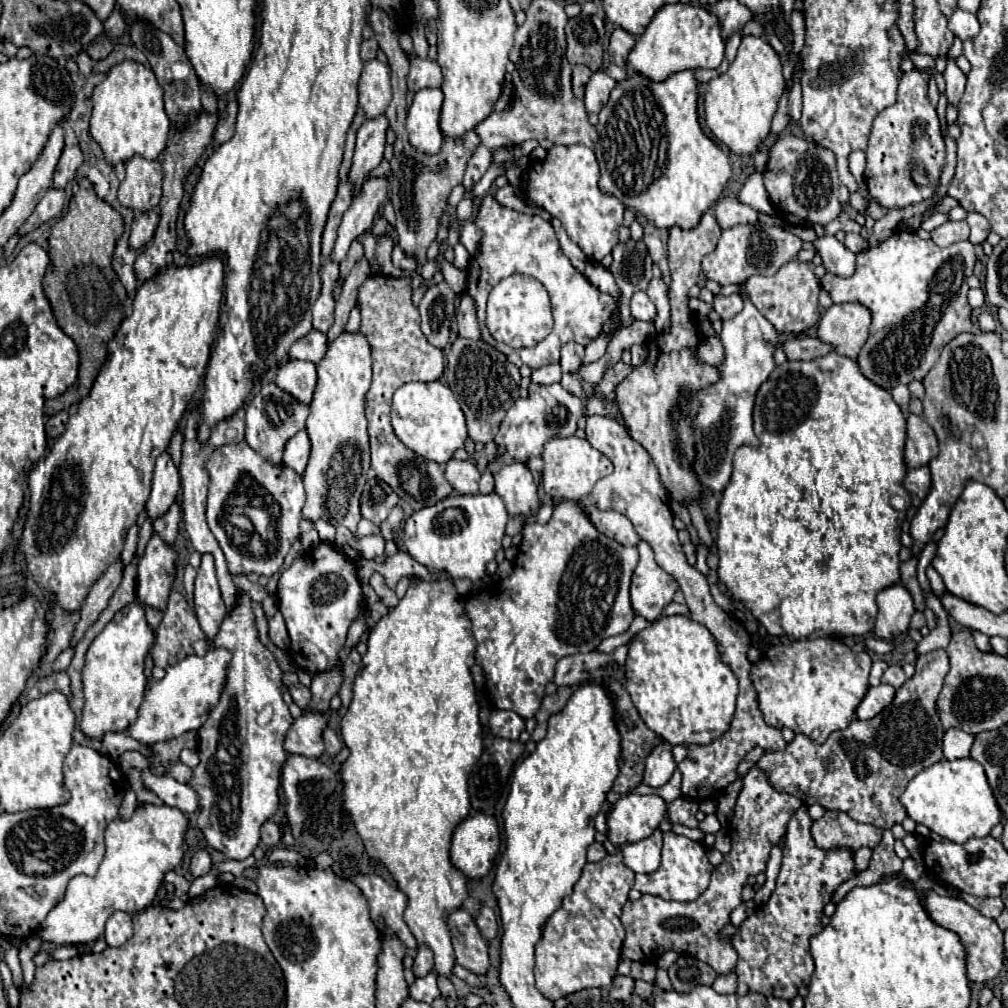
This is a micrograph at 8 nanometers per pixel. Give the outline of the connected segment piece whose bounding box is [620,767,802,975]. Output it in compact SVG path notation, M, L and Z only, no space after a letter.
M752 767L744 777L744 787L738 795L734 817L732 817L732 851L724 855L724 861L714 869L708 889L690 903L666 901L652 895L642 895L638 901L626 901L622 909L622 925L626 929L626 939L622 945L622 955L640 961L640 951L646 961L656 961L666 951L694 953L700 961L708 963L718 975L728 975L736 967L736 951L728 939L720 939L718 931L730 921L730 911L742 903L742 887L750 875L758 875L766 869L770 859L770 849L780 843L786 833L786 825L800 809L802 801L788 793L776 791L768 785L766 775Z

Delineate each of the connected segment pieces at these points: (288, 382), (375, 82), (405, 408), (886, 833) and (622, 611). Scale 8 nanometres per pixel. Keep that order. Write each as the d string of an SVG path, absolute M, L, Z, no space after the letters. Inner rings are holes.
M292 359L276 371L274 383L286 393L292 393L292 397L296 397L302 405L310 405L316 387L316 365Z
M378 59L364 63L362 77L358 83L358 99L360 99L360 107L364 109L368 119L386 113L386 109L392 101L388 65L380 63Z
M418 381L418 383L402 385L394 393L394 401L392 401L392 427L396 437L408 449L424 457L426 461L434 461L440 465L452 459L454 451L464 447L464 441L468 437L464 413L452 391L440 381L432 381L432 383Z
M883 830L882 841L878 844L878 847L874 847L874 853L872 853L872 861L870 861L870 867L866 871L862 871L860 875L856 875L854 879L848 879L846 883L842 883L832 901L838 905L854 887L870 887L870 885L876 885L892 875L896 875L898 871L902 869L902 859L898 859L898 855L894 853L894 837L892 837L891 830Z
M562 501L554 507L554 515L552 519L546 523L546 525L538 525L538 523L526 523L524 529L522 529L522 543L520 543L520 563L516 565L516 569L512 571L510 577L506 579L500 579L498 585L496 585L496 595L486 595L486 589L480 589L478 593L474 593L472 597L464 597L462 603L464 603L464 613L466 617L472 621L472 633L474 633L474 639L476 639L476 663L484 669L484 677L486 677L485 691L491 701L493 707L496 709L508 709L508 711L514 711L518 713L522 719L532 719L540 707L540 701L544 697L544 687L546 683L552 681L554 677L554 667L556 663L566 657L566 655L576 655L576 653L588 653L588 651L594 651L602 639L606 637L612 637L612 635L620 635L624 633L632 619L634 619L634 611L630 607L630 593L628 593L628 587L630 587L630 577L632 577L632 571L638 563L638 551L636 547L624 547L620 545L618 541L614 539L608 539L604 535L600 535L592 523L588 521L588 517L584 515L584 511L580 509L580 505L576 501Z

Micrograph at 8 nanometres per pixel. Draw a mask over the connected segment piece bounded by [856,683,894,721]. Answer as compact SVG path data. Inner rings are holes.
M880 683L878 687L870 687L868 693L864 695L862 703L856 707L856 719L866 721L878 715L894 697L894 687Z

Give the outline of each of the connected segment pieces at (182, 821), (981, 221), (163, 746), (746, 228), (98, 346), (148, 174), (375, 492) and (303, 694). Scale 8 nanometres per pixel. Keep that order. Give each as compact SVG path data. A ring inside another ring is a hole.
M142 805L126 821L114 821L106 829L106 855L94 877L78 875L68 887L66 895L48 917L40 923L38 937L54 945L84 945L94 943L104 933L104 923L114 911L138 913L152 905L164 873L182 861L182 843L188 829L188 819L182 811L162 805Z
M968 213L966 215L966 223L970 225L970 241L976 245L976 243L984 243L986 241L986 235L990 231L990 225L988 225L988 219L980 213Z
M188 731L180 737L168 739L168 741L160 741L156 745L146 745L150 749L150 755L146 755L148 759L148 769L152 769L152 773L156 773L156 777L164 777L168 775L172 763L178 763L180 759L180 751L184 747L198 747L198 733L196 731Z
M760 221L754 225L736 225L722 231L716 249L702 259L702 271L706 279L720 285L742 285L752 275L774 275L782 265L798 255L800 247L802 239L786 229L768 227Z
M88 179L80 181L78 193L72 197L68 213L50 229L50 271L44 275L44 289L58 325L74 339L80 351L80 371L76 381L76 393L86 397L106 359L108 341L118 331L124 311L114 291L116 273L110 265L116 241L124 233L122 215L102 201Z
M134 155L126 163L126 179L120 183L118 201L136 213L150 211L160 203L162 179L164 169L158 159L148 161L140 155Z
M368 479L360 497L360 511L364 519L380 525L388 519L390 511L396 507L398 495L380 479Z
M298 683L298 685L292 685L288 691L290 691L294 703L296 703L300 709L306 709L306 705L308 705L308 701L310 701L310 689L306 689L304 685Z

